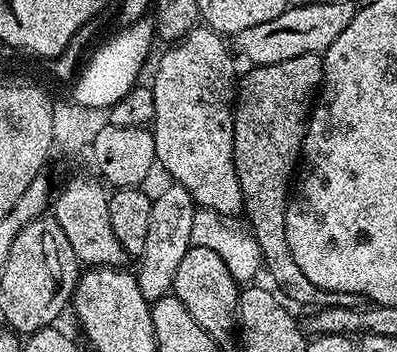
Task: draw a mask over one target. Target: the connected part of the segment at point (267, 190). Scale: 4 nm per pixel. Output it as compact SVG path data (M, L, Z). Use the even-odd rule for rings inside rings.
M298 54L298 58L286 58L286 62L257 64L247 70L245 76L243 73L239 77L234 107L234 166L242 186L242 212L245 217L248 215L247 227L260 247L263 271L266 276L268 272L285 301L293 300L307 310L329 307L333 293L323 292L302 274L294 254L290 254L290 242L286 242L290 189L302 155L308 117L324 82L323 55Z

